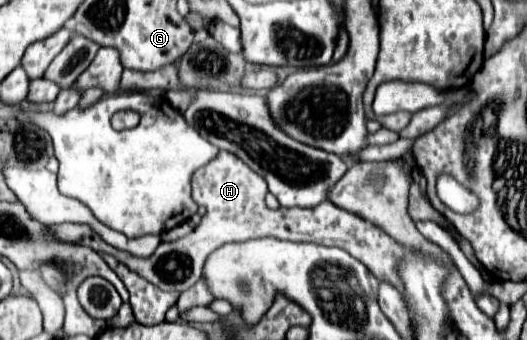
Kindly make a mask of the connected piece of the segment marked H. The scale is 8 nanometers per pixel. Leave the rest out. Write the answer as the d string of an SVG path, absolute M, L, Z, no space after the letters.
M220 150L220 154L210 160L204 168L198 168L192 176L192 198L206 208L206 214L202 216L202 222L194 228L194 232L186 238L180 238L170 244L160 244L156 252L142 260L132 258L130 254L124 254L122 250L116 250L114 246L108 246L102 238L96 238L88 226L80 224L52 224L46 226L50 234L56 236L56 240L64 244L82 244L98 254L110 254L118 262L124 262L130 270L140 274L150 284L158 286L166 292L184 292L190 286L194 286L202 278L202 266L208 258L208 254L216 248L220 248L226 242L240 242L250 238L262 238L262 236L274 236L280 240L292 240L292 242L314 242L324 246L338 246L344 248L348 254L358 258L366 268L380 280L390 286L394 286L404 296L404 284L400 278L400 260L406 256L404 248L390 238L384 230L374 226L372 222L338 208L334 204L320 204L314 208L278 208L270 210L264 204L264 196L268 192L266 180L256 174L252 168L248 168L236 154L228 150Z

